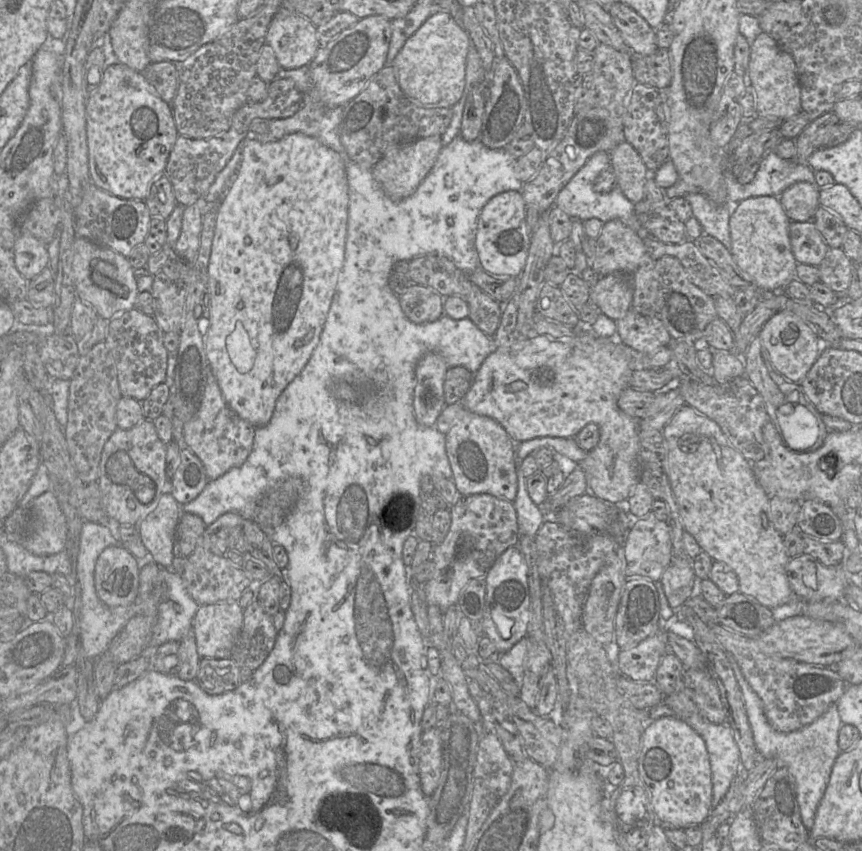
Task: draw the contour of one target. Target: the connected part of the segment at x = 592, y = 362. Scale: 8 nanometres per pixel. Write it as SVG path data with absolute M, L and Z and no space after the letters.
M537 334L524 342L517 352L503 347L495 348L489 354L478 371L466 395L459 402L446 405L440 413L435 427L446 435L462 408L478 415L488 416L503 426L515 443L521 443L538 437L575 438L589 423L599 426L598 444L579 462L586 477L587 492L611 504L617 504L629 498L632 490L640 481L639 477L639 421L618 407L621 392L630 387L631 375L637 370L659 370L673 364L673 352L663 347L652 354L644 354L624 343L617 337L560 337Z

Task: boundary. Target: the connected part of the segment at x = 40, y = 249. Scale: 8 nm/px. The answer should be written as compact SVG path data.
M18 233L14 244L15 265L26 280L32 280L49 266L47 245L33 237Z

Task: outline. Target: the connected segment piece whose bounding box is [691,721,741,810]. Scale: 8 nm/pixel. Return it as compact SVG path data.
M703 721L691 727L706 743L712 771L713 810L726 795L734 778L741 772L740 750L732 729L726 724Z

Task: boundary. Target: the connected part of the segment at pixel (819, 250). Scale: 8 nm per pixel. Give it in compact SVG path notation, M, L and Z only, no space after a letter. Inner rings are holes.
M813 220L790 221L789 237L791 250L797 263L818 267L829 250Z

